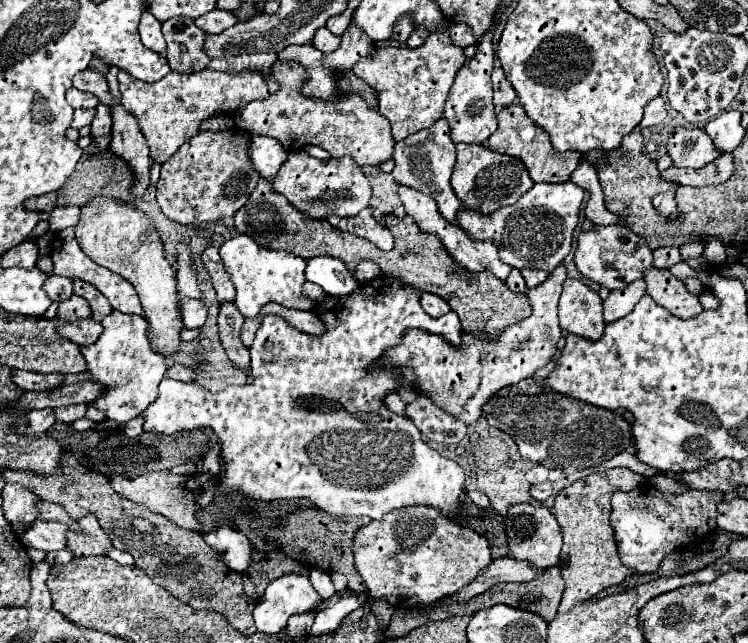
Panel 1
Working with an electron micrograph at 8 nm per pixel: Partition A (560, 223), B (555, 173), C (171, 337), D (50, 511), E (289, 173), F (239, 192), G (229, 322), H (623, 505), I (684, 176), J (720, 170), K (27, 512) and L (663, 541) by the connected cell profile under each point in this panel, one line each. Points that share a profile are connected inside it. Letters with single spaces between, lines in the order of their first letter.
A
B
C
D
E
F
G
H L
I J
K

